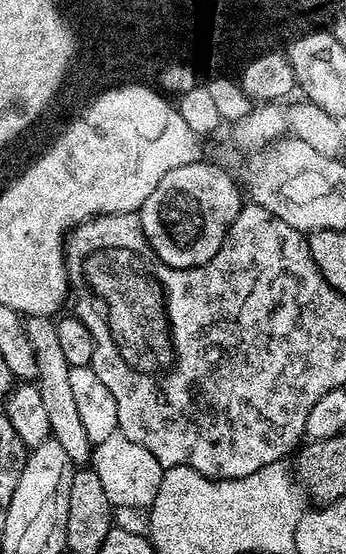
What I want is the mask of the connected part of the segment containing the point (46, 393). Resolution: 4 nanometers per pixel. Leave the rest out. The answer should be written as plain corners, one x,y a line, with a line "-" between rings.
34,316
25,322
24,327
25,333
28,334
35,374
40,374
38,386
49,418
51,438
56,439
58,445
62,445
62,449
66,449
66,453
71,457
73,464
87,464
93,456
94,444
90,441
90,437
86,437
86,428
82,426
82,421
78,417
74,392
70,390
69,365
65,354
62,353
61,342
58,341
56,324
49,317

